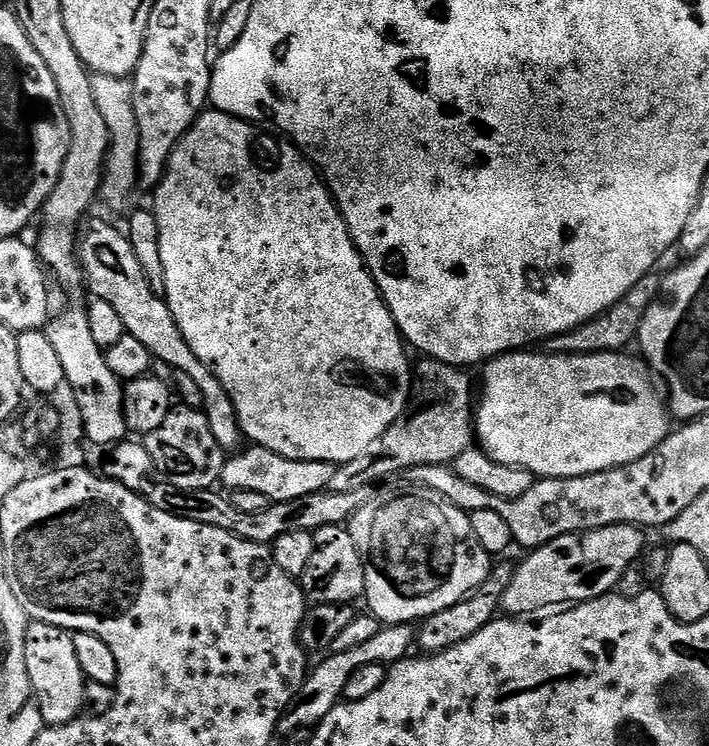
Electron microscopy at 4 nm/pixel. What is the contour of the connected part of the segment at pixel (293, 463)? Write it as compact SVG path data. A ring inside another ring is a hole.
M248 446L235 454L229 455L224 462L224 469L220 475L220 484L228 487L229 493L238 490L254 490L254 494L266 494L269 502L290 502L294 498L306 498L306 494L323 492L330 486L330 478L334 478L334 470L337 465L330 462L318 462L317 460L291 460L282 454L274 454L274 450L266 450L259 446Z

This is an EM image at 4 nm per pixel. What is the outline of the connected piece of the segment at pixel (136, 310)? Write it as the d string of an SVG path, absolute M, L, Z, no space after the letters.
M91 220L83 225L78 236L80 270L86 288L88 284L95 299L110 302L110 306L114 306L114 310L122 317L125 333L138 338L138 342L150 350L153 361L166 362L172 369L183 370L190 374L190 378L194 378L194 382L198 382L198 390L202 390L204 399L202 411L210 422L214 439L218 441L218 446L224 448L225 453L235 453L241 447L242 433L230 394L226 394L222 382L218 382L206 362L202 362L202 358L190 350L190 342L182 338L182 330L178 330L178 322L174 322L168 301L150 290L150 282L146 282L146 274L142 274L142 266L138 263L134 246L130 246L127 235L104 220Z

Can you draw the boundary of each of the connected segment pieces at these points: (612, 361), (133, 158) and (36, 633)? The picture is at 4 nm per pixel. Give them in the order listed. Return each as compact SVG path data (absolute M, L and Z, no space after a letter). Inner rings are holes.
M517 350L506 352L502 356L494 356L483 365L484 397L479 397L478 407L474 412L474 436L479 447L485 454L494 458L494 462L502 462L506 466L525 468L537 478L578 478L582 474L598 474L602 470L610 470L618 466L626 466L630 462L638 462L650 450L657 448L668 433L673 431L674 420L670 415L669 405L665 397L656 393L657 381L654 373L639 355L627 356L627 351L619 352L579 352L576 355L566 353L552 353L545 350Z
M93 75L92 90L94 102L98 102L98 110L102 110L102 118L106 118L108 131L108 153L102 171L102 200L112 208L120 208L128 200L132 192L132 184L138 180L138 159L140 153L140 135L138 122L134 114L132 101L132 81L123 76Z
M32 620L26 630L26 674L30 674L30 686L45 725L68 724L84 712L84 685L82 666L78 666L78 658L74 654L72 633L66 628L59 628L41 620Z

